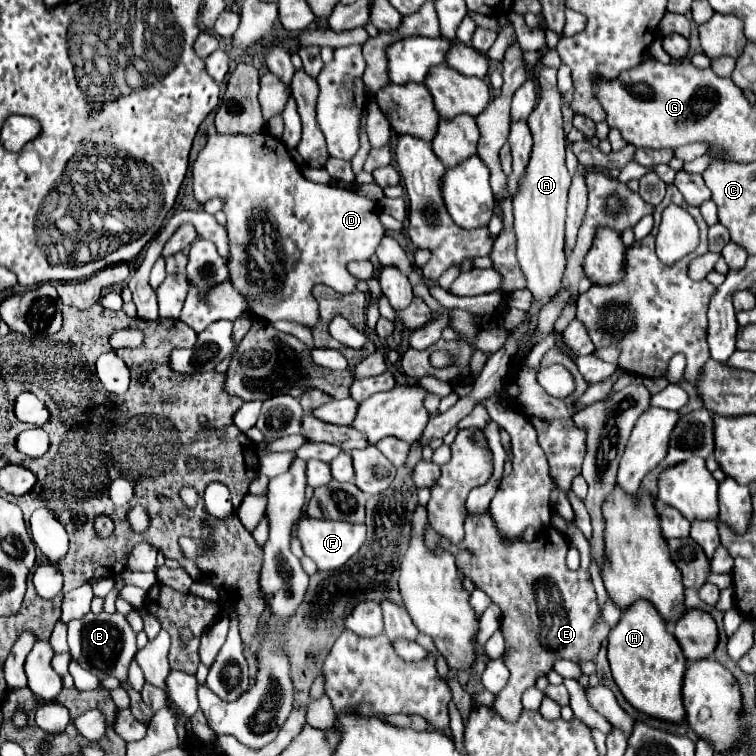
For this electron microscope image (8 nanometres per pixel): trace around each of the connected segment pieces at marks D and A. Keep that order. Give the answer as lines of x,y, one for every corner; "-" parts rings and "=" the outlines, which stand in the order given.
265,72
261,76
259,104
263,110
265,126
257,134
215,134
207,140
197,160
191,166
193,176
193,196
197,202
207,202
211,198
223,198
223,212
227,216
227,236
229,236
229,258
227,268
233,288
249,302
249,310
257,320
269,324
277,320
293,320
307,328
319,322
317,302
311,294
315,284
327,284
340,294
355,292
359,278
347,272
349,260
367,260
375,254
379,240
385,234
377,214
379,206
369,198
353,190
333,188
309,182
297,162
291,158
287,146
269,134
267,122
271,116
283,112
289,100
287,86
275,74
=
543,66
537,82
541,88
541,98
527,120
531,134
533,134
531,160
525,168
525,174
521,176
519,190
511,200
513,200
513,218
515,218
515,234
517,234
517,260
519,260
521,272
527,278
527,290
533,294
533,300
539,306
545,306
563,290
563,272
565,272
565,264
567,264
567,258
563,254
565,208
567,208
567,190
571,184
571,176
565,168
565,132
563,132
563,120
561,120
561,94
557,88
557,70

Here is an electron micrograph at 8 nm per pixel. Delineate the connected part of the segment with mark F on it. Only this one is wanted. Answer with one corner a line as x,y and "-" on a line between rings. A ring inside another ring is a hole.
299,518
297,522
297,538
303,546
305,556
315,560
317,568
323,572
341,568
365,542
365,524
351,522
335,522
335,520
315,520
315,518

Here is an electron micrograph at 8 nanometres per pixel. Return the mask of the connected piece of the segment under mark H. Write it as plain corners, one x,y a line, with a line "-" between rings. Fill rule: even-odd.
645,600
635,602
623,612
619,624
613,628
613,632
609,632
607,640
607,658
611,664
613,680
625,700
651,718
681,724
685,720
681,686
687,670
687,660
679,648
679,642
669,632
655,606

